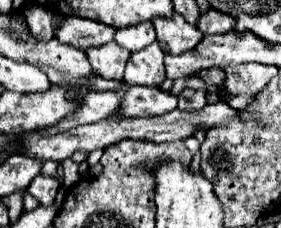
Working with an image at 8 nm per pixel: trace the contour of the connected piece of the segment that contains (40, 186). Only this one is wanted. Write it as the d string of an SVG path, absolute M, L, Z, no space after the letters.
M43 174L35 176L35 180L31 180L27 192L39 200L41 206L51 206L55 200L55 192L59 188L59 180L57 178L47 178Z

